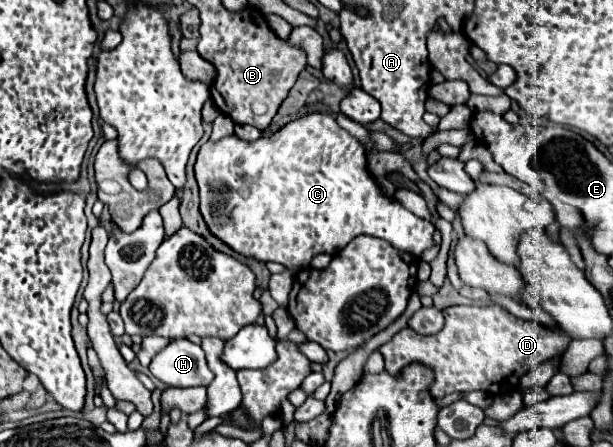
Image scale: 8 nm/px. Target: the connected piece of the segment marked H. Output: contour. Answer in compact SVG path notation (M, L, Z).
M186 338L172 340L164 350L160 350L150 362L150 372L160 382L174 388L207 387L214 380L204 350L200 344Z

